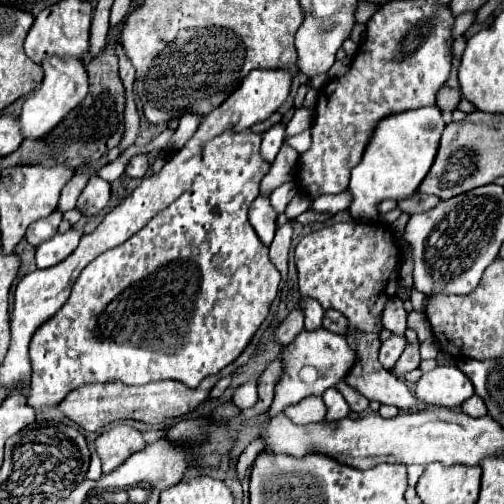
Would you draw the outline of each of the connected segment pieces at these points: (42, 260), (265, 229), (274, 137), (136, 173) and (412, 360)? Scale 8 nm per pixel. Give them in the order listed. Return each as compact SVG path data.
M70 228L64 234L56 234L54 238L42 242L36 248L36 266L38 268L52 268L54 264L60 264L62 260L66 260L78 246L82 238L82 232Z
M258 194L258 198L250 206L250 224L260 236L260 240L270 246L276 232L276 210L270 206L268 194Z
M280 122L280 124L272 126L272 128L264 134L264 140L262 140L262 158L264 158L266 162L274 162L280 146L282 146L282 142L284 142L284 128L286 128L286 126Z
M140 154L140 156L134 156L134 158L128 162L128 166L126 166L126 176L130 176L130 178L144 178L148 170L150 170L148 158L146 158L146 154Z
M408 343L398 362L396 362L392 374L403 380L407 372L419 367L420 362L419 344Z

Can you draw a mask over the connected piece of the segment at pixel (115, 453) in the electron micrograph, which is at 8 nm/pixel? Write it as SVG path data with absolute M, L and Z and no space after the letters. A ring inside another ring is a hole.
M116 424L96 438L96 452L102 460L102 472L108 474L120 466L130 454L144 450L146 442L138 430L126 424Z

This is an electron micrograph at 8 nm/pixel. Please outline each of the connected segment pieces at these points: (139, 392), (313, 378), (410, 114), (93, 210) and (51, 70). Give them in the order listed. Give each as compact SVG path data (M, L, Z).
M160 380L144 386L128 386L122 382L108 384L86 384L72 390L62 402L60 412L76 422L86 432L96 432L98 428L114 422L114 420L140 420L146 424L160 424L166 418L180 418L192 412L200 402L204 402L210 394L210 386L188 388L176 380Z
M322 328L322 330L312 330L312 332L302 330L302 334L298 334L294 342L282 348L280 358L282 358L282 376L278 378L274 386L274 402L268 412L270 418L278 416L286 406L298 404L302 398L312 396L312 394L320 396L324 394L324 390L344 380L344 376L350 372L356 360L356 352L348 346L346 338L342 338L340 334L330 334L328 330Z
M426 106L418 110L408 110L402 114L394 114L392 118L382 118L382 122L376 126L374 134L370 136L370 142L364 150L364 156L358 166L352 170L350 178L350 194L352 194L352 204L350 204L350 214L354 220L360 222L376 222L378 220L378 204L386 198L392 200L402 200L412 196L424 176L428 174L440 134L444 130L444 120L438 110L438 106Z
M92 176L84 192L80 194L76 208L90 218L100 214L108 206L108 202L110 202L110 184L98 176Z
M46 58L46 62L42 62L42 68L42 86L22 106L20 126L24 138L42 138L44 134L48 134L88 94L88 76L80 58Z

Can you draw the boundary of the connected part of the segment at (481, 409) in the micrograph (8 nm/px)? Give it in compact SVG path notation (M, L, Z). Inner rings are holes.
M472 396L472 398L468 398L464 404L462 404L462 410L466 410L466 414L470 414L470 416L482 416L482 414L488 414L486 412L486 406L484 406L484 402L482 402L482 398L480 396Z

